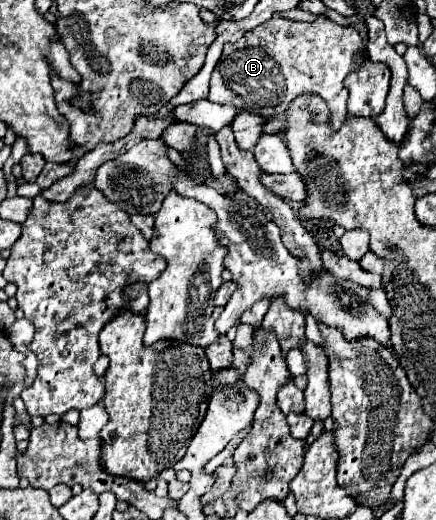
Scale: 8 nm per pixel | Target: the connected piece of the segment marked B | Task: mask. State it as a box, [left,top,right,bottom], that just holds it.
[207,17,365,131]

